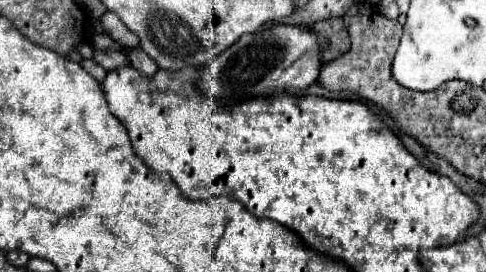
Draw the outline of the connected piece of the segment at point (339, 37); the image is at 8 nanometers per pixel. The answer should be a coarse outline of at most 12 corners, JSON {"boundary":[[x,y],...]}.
{"boundary":[[340,18],[310,28],[318,38],[322,62],[350,50]]}

